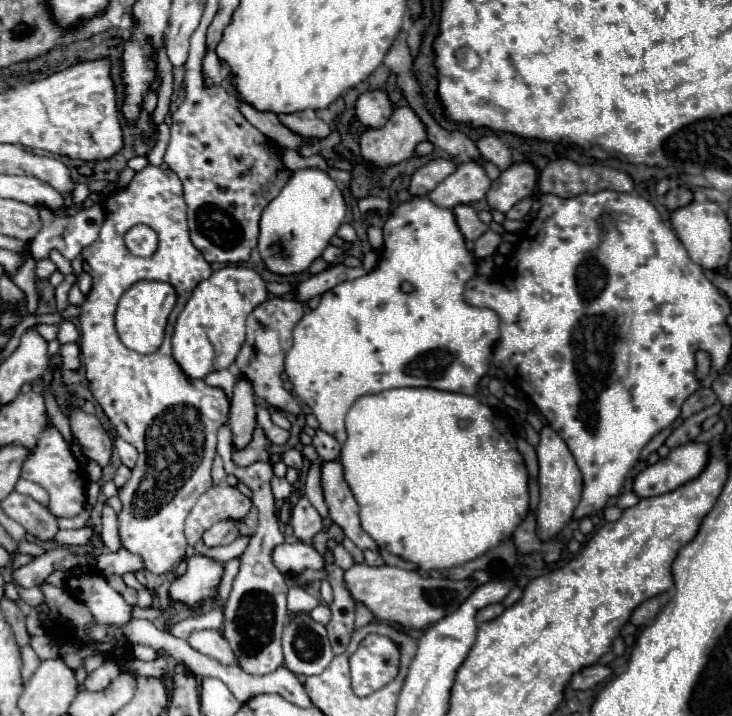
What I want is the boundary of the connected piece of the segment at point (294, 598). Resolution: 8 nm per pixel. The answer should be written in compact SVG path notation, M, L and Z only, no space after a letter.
M291 586L287 594L287 604L289 604L289 614L295 614L295 612L311 612L313 608L319 606L319 600L311 596L305 588Z

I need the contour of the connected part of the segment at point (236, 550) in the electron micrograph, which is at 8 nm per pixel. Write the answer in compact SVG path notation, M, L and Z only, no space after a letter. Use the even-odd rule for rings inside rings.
M242 536L227 546L212 548L208 548L202 540L199 540L195 545L195 550L209 558L226 563L234 558L240 557L246 550L249 540L250 537Z

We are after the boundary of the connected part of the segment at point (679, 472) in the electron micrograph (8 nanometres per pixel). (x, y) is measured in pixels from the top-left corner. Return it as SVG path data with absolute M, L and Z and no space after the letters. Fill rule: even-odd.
M683 444L671 450L669 456L661 458L657 464L645 466L633 480L633 492L639 498L659 496L679 488L687 480L699 476L709 458L707 444Z

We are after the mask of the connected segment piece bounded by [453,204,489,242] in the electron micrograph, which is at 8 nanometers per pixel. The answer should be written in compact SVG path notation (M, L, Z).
M459 204L453 208L455 212L455 218L457 218L457 224L459 224L459 230L463 232L465 240L473 242L477 240L481 234L485 234L489 230L487 224L483 224L477 216L477 210L473 206L467 206L467 204Z

